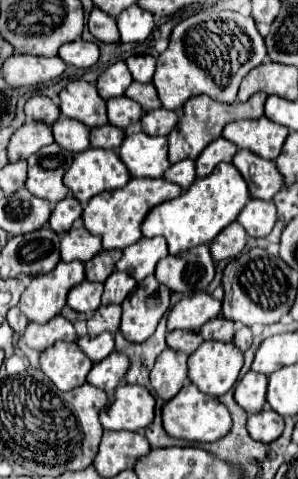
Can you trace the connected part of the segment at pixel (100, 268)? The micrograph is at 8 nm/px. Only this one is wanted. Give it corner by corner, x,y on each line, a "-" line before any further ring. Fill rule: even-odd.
102,249
94,259
86,263
86,279
88,281
106,281
108,275
114,271
116,261
120,259
120,249

